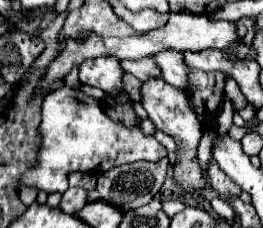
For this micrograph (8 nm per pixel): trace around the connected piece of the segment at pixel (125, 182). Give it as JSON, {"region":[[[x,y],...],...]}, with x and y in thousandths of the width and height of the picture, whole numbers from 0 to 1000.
{"region":[[[616,693],[601,711],[510,711],[426,737],[373,772],[365,842],[388,877],[471,930],[532,912],[608,842],[639,719],[639,693]]]}

